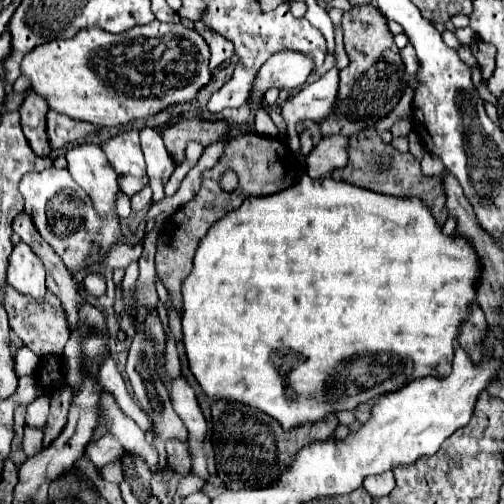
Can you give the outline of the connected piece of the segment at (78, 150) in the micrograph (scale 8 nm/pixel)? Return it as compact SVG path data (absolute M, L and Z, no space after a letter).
M80 144L66 152L66 160L72 178L88 192L96 210L100 214L114 212L118 182L102 148L96 144Z

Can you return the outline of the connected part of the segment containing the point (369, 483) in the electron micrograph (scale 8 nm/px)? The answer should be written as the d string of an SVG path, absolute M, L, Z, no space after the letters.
M382 472L382 474L374 474L370 478L364 478L364 488L370 496L380 498L386 496L388 492L392 492L394 488L394 476L392 472Z

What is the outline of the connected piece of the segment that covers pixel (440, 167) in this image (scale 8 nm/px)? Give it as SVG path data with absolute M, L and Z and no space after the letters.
M424 154L424 158L420 160L420 164L422 164L422 172L426 174L426 176L438 176L438 174L442 174L444 172L444 164L440 162L440 158L436 158L434 154Z

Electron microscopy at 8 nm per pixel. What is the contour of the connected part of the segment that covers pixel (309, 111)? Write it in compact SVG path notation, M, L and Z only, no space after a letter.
M334 66L316 82L304 86L296 96L288 98L282 106L282 116L287 122L288 144L290 150L306 167L306 159L300 151L300 140L296 131L296 124L304 120L324 122L334 114L334 104L338 96L338 68Z

